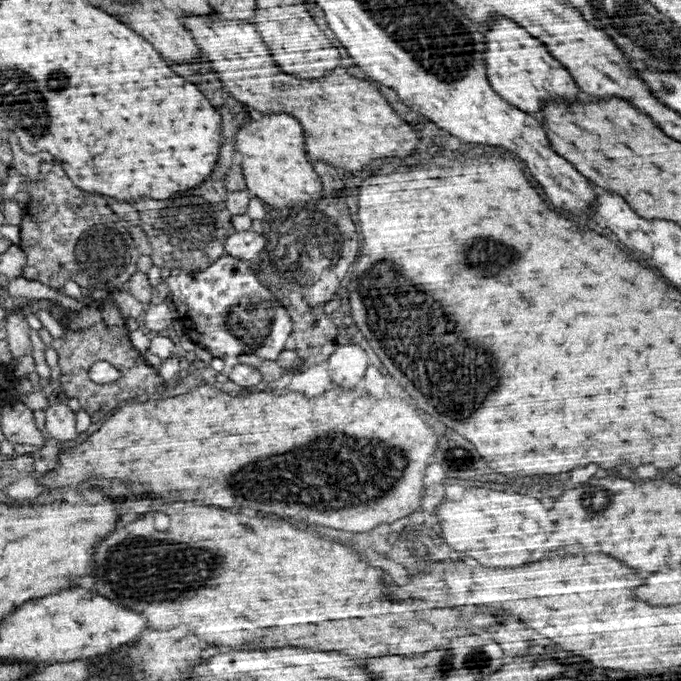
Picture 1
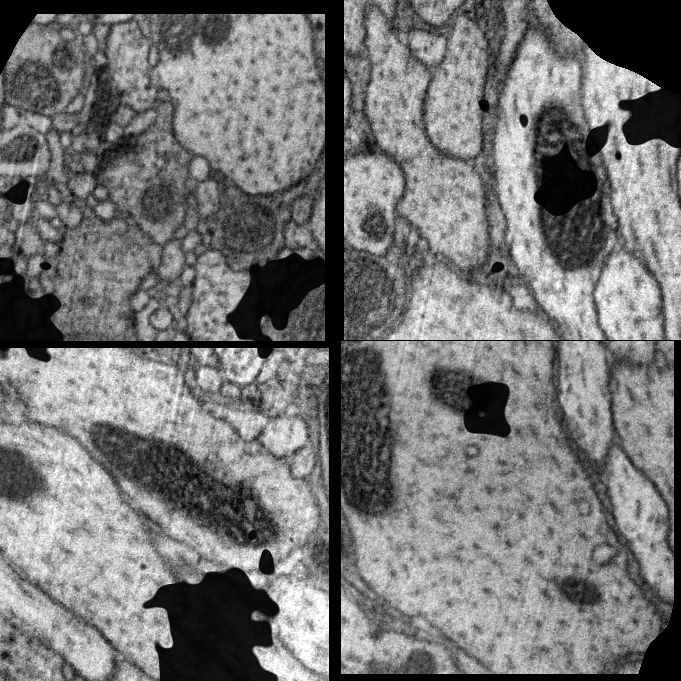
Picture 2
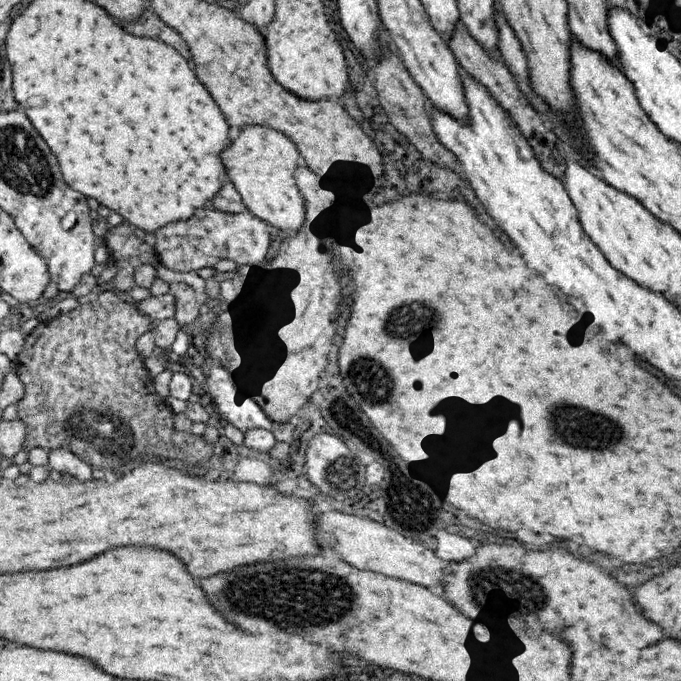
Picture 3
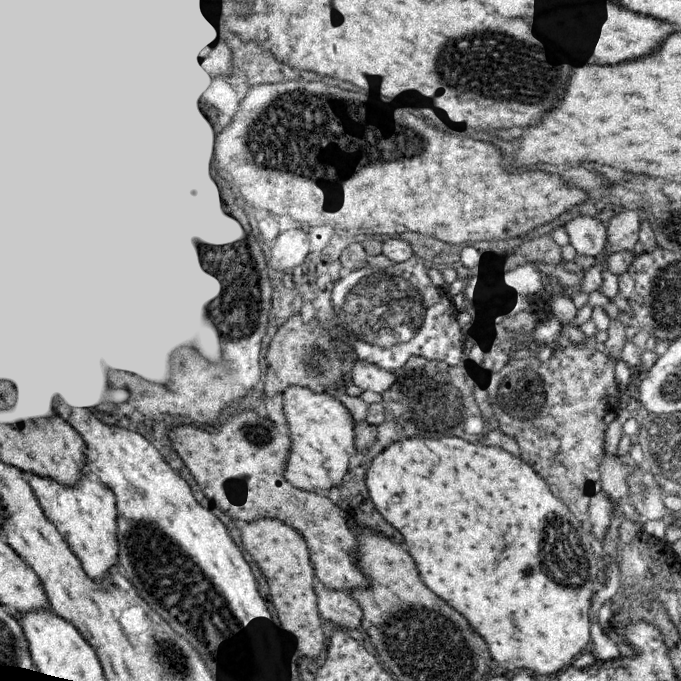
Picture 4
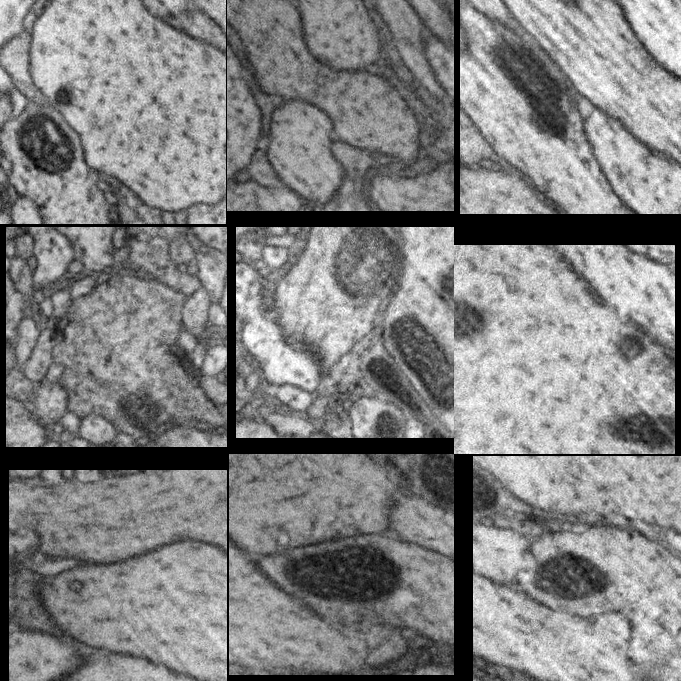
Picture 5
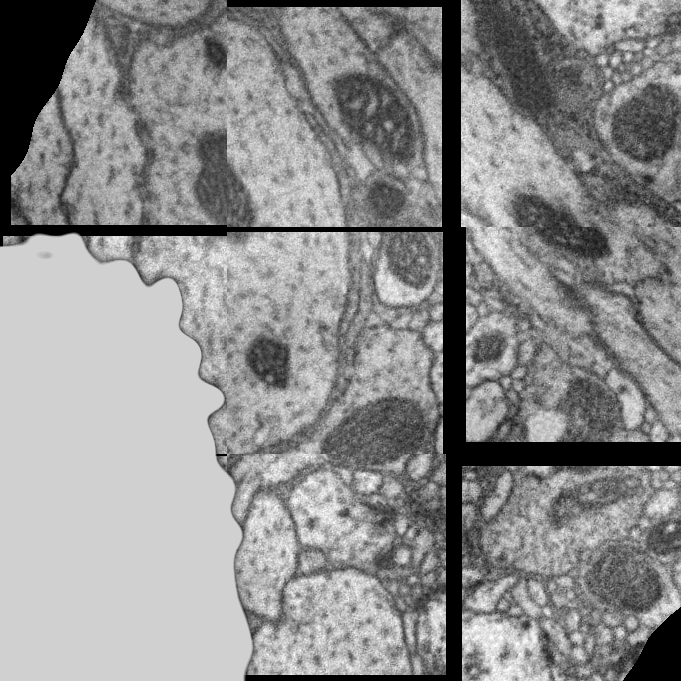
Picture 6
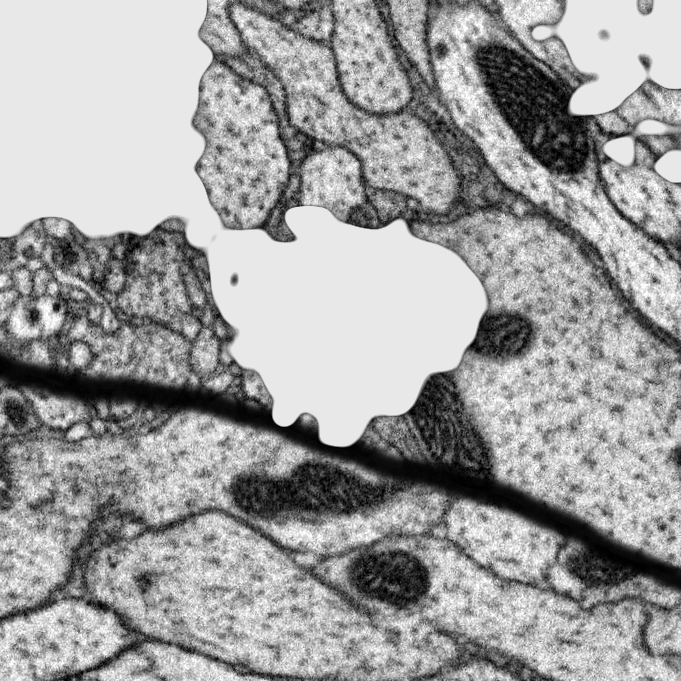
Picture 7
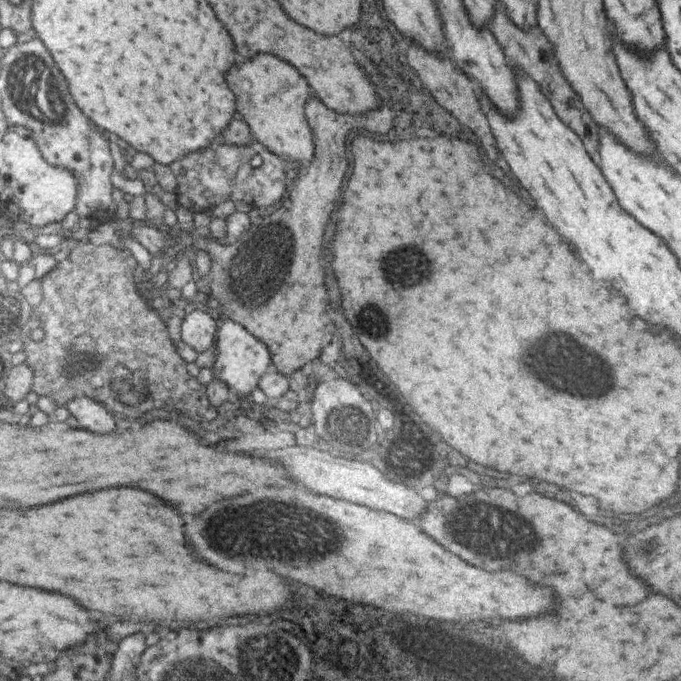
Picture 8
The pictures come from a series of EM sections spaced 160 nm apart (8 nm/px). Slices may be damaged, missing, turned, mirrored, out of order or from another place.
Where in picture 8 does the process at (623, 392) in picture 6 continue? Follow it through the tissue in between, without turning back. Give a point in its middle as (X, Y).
(90, 415)

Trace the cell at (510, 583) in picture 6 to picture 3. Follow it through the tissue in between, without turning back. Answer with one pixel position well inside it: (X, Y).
(12, 163)

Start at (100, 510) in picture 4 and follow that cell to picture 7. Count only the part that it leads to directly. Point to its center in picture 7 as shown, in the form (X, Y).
(638, 185)

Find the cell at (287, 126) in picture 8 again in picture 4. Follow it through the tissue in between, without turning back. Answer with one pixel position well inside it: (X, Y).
(323, 433)

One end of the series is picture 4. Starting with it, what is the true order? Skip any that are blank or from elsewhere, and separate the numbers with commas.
4, 1, 2, 7, 5, 3, 8, 6

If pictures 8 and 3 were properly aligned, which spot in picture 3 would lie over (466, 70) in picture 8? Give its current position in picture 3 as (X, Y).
(448, 125)

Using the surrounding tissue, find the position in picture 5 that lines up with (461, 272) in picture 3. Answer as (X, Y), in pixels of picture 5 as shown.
(483, 268)

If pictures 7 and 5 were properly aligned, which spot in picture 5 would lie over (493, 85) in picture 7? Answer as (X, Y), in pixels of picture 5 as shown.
(470, 52)

